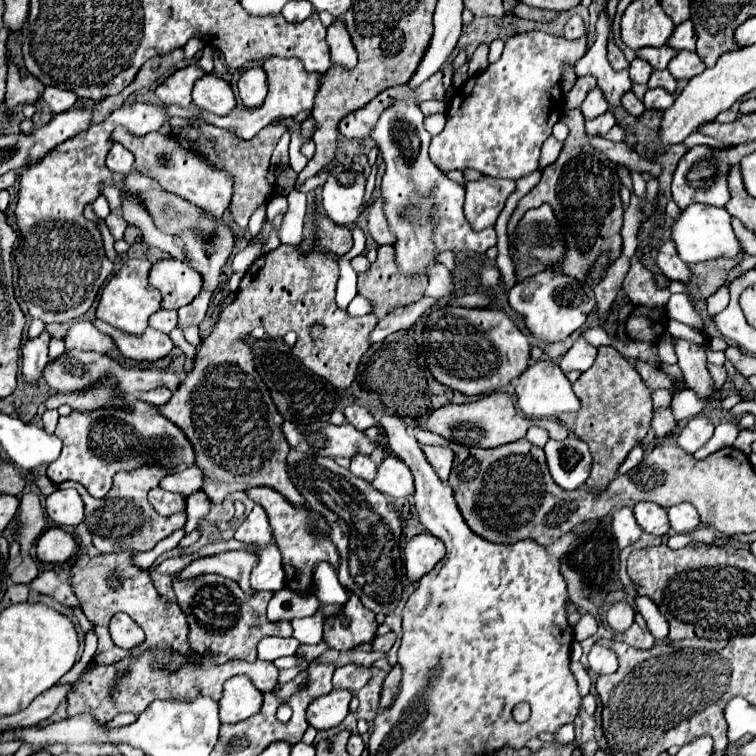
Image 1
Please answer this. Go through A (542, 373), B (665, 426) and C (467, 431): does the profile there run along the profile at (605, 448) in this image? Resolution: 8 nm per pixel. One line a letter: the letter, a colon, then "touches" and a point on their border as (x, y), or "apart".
A: touches (576, 397)
B: touches (651, 418)
C: touches (563, 424)

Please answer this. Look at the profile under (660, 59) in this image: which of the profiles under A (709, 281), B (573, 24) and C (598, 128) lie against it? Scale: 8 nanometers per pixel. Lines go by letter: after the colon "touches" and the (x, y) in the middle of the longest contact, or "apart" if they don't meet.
A: apart
B: apart
C: apart

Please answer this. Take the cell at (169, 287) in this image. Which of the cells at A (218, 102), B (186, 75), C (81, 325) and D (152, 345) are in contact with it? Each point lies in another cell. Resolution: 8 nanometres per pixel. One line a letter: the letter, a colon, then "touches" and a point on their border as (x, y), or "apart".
A: apart
B: apart
C: apart
D: apart

